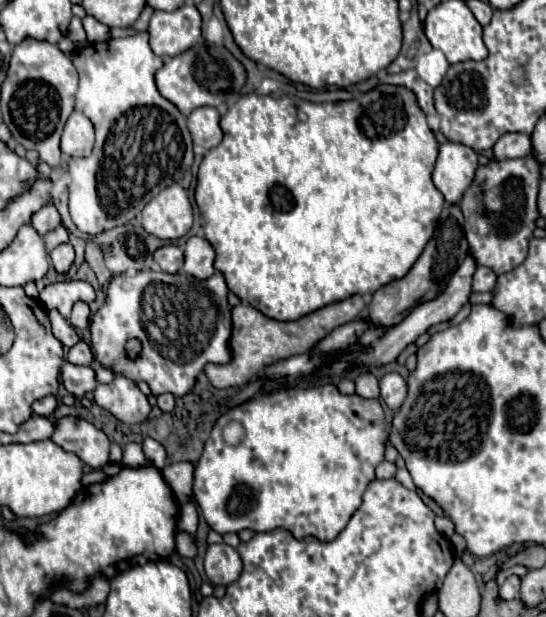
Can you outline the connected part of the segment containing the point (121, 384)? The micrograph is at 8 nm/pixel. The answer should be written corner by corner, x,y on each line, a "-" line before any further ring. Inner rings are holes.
114,374
110,384
98,384
94,388
94,402
126,424
146,420
150,412
148,398
140,392
136,382
120,374

